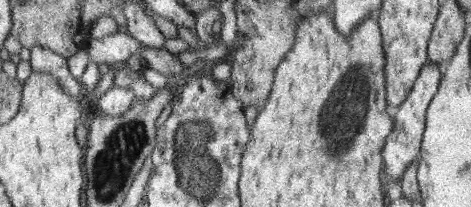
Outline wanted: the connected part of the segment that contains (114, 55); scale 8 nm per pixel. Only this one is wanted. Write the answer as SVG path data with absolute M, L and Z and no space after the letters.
M118 29L117 32L103 36L100 40L90 40L84 47L84 50L87 51L89 60L95 61L97 64L106 62L112 66L137 55L140 45L147 46L140 43L129 32Z

